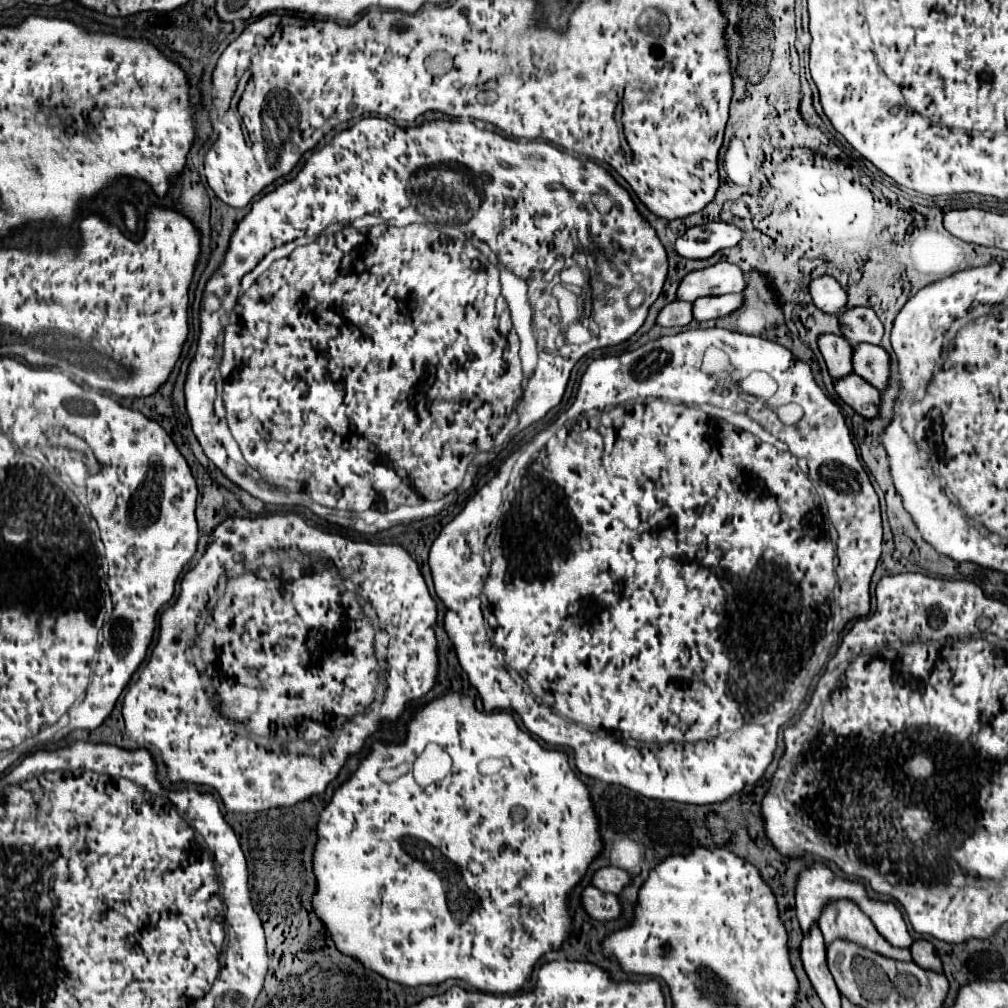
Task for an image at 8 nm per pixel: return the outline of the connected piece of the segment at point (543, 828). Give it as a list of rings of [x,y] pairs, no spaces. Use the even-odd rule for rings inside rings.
[[[447,691],[433,699],[427,705],[419,705],[407,723],[407,739],[401,743],[417,743],[417,741],[433,741],[439,747],[443,747],[451,757],[453,757],[453,769],[451,773],[437,781],[435,785],[421,787],[413,781],[413,773],[399,777],[393,783],[385,783],[377,773],[383,765],[399,765],[403,761],[413,761],[413,755],[407,755],[407,751],[397,753],[399,743],[373,743],[371,751],[361,759],[357,771],[333,793],[333,799],[327,803],[327,807],[319,815],[317,823],[317,843],[315,843],[315,853],[313,853],[313,875],[317,879],[317,891],[313,895],[313,911],[317,913],[317,919],[321,919],[323,927],[331,935],[337,951],[343,955],[349,955],[363,963],[365,969],[377,971],[381,977],[401,983],[405,987],[419,987],[419,985],[439,985],[447,979],[459,979],[475,987],[477,991],[483,993],[515,993],[519,991],[533,973],[535,963],[541,959],[541,955],[549,951],[557,951],[563,947],[563,943],[571,935],[571,917],[569,917],[569,895],[571,891],[581,883],[585,877],[589,865],[593,863],[595,857],[601,855],[603,851],[603,839],[599,833],[599,817],[595,811],[595,805],[591,801],[589,787],[573,773],[569,765],[569,755],[565,751],[557,749],[545,749],[537,743],[537,739],[531,737],[531,733],[523,731],[515,717],[507,711],[477,711],[475,699],[457,693],[457,691]],[[391,755],[393,759],[383,761],[383,757]],[[489,759],[497,761],[497,767],[491,769],[485,763]],[[499,847],[505,847],[501,853]]]

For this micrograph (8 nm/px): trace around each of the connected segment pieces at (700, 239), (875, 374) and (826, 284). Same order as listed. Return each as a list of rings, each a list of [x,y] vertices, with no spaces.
[[[705,223],[699,227],[691,227],[677,239],[677,253],[687,259],[707,259],[717,251],[739,245],[743,239],[743,231],[729,223]]]
[[[859,343],[853,347],[853,369],[859,377],[863,377],[867,383],[877,387],[879,391],[887,389],[889,375],[891,375],[891,357],[889,353],[879,345]]]
[[[833,277],[815,279],[811,283],[811,297],[813,297],[813,303],[829,315],[841,313],[847,305],[847,293]]]

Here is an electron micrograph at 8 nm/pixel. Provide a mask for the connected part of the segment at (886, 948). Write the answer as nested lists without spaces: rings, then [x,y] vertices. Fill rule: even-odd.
[[[849,899],[831,903],[829,907],[825,907],[819,919],[819,929],[823,933],[825,947],[829,947],[835,939],[845,939],[861,947],[869,947],[871,951],[877,951],[879,955],[885,955],[895,961],[913,961],[909,951],[891,947],[877,933],[871,919],[865,913],[861,913],[861,909]]]

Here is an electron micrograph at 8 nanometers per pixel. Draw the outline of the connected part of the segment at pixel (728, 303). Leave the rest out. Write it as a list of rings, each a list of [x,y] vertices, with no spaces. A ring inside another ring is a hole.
[[[743,295],[701,297],[693,303],[693,315],[697,321],[711,321],[717,317],[727,317],[741,307],[743,307]]]

